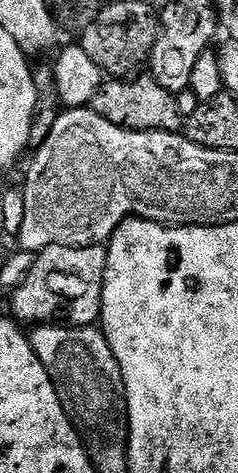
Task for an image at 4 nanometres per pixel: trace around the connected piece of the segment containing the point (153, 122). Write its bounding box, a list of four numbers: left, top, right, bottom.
[89,75,185,133]

